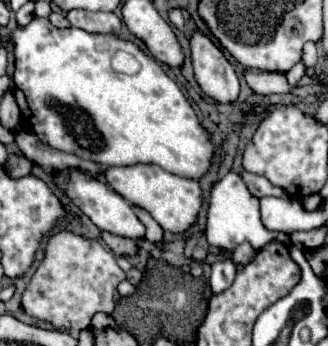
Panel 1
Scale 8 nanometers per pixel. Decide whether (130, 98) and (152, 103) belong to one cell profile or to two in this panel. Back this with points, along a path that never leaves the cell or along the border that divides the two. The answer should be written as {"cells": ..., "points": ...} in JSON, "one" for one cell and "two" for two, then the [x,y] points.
{"cells":"one","points":[[141,103]]}

